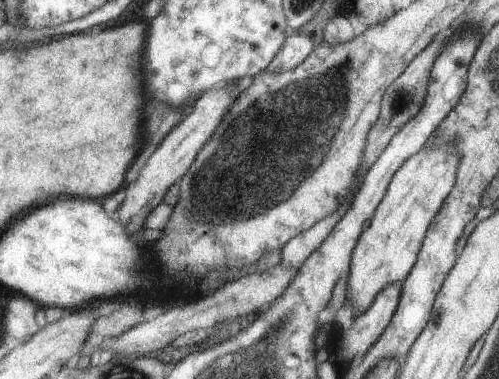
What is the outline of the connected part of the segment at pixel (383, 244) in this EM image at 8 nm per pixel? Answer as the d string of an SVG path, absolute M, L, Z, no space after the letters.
M455 145L442 147L426 147L420 152L407 158L400 168L394 173L385 195L381 198L378 208L370 218L370 226L361 232L358 242L351 254L351 267L347 275L347 297L344 304L352 309L354 318L364 314L378 293L388 285L402 283L408 276L411 268L416 264L417 254L422 246L430 221L436 216L438 209L450 194L454 186L458 170L459 154Z

